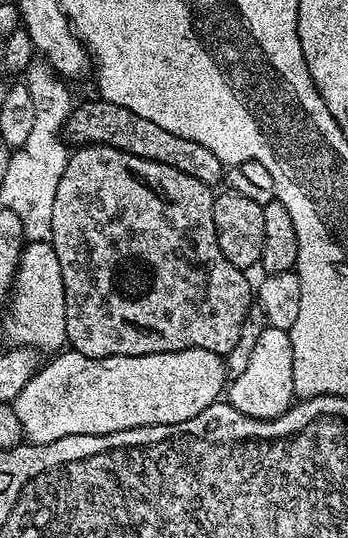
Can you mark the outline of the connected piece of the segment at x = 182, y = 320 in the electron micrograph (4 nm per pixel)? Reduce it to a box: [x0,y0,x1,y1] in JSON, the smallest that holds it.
[50,145,253,357]

